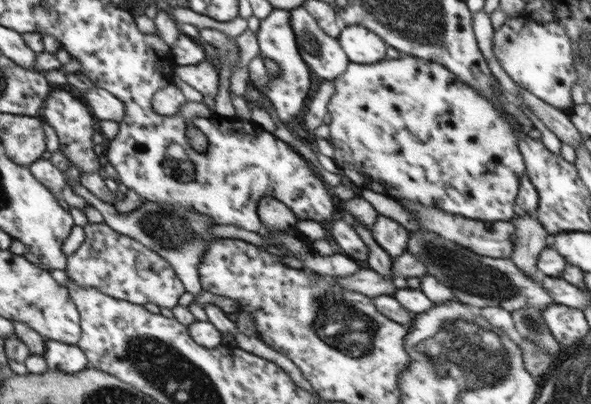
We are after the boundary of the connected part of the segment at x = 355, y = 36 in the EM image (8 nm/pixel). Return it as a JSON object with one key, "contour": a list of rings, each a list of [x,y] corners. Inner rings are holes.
{"contour":[[[343,26],[337,41],[350,63],[377,63],[387,58],[385,41],[366,27]]]}

